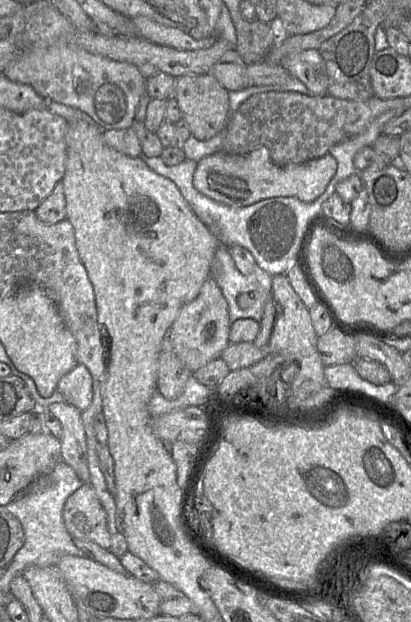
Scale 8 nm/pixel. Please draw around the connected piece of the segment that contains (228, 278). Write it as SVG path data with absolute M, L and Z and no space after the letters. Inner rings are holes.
M219 244L211 265L210 277L216 281L227 301L230 326L240 318L251 318L260 323L265 305L272 297L272 276L270 274L255 265L251 274L243 275L235 266L229 252L229 247L224 244ZM240 294L249 294L247 303L242 308L238 304L238 296Z

